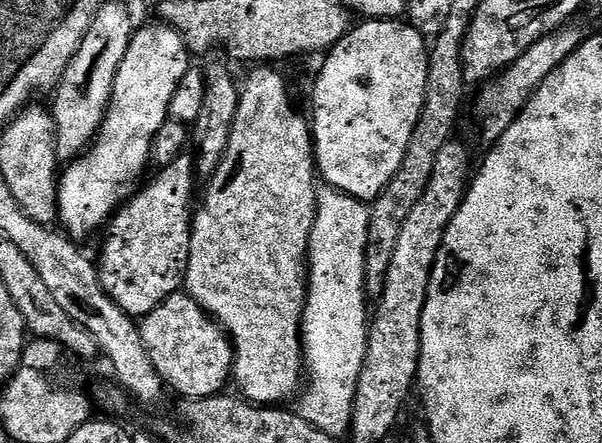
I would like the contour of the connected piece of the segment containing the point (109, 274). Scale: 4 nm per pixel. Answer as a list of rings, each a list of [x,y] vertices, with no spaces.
[[[181,156],[163,167],[159,173],[145,190],[137,189],[132,197],[117,209],[107,227],[109,238],[104,242],[104,251],[100,254],[100,260],[98,258],[99,276],[104,289],[125,313],[133,316],[149,314],[155,306],[177,293],[186,282],[194,217],[192,193],[196,190],[198,171],[191,157],[188,159],[188,156]]]

